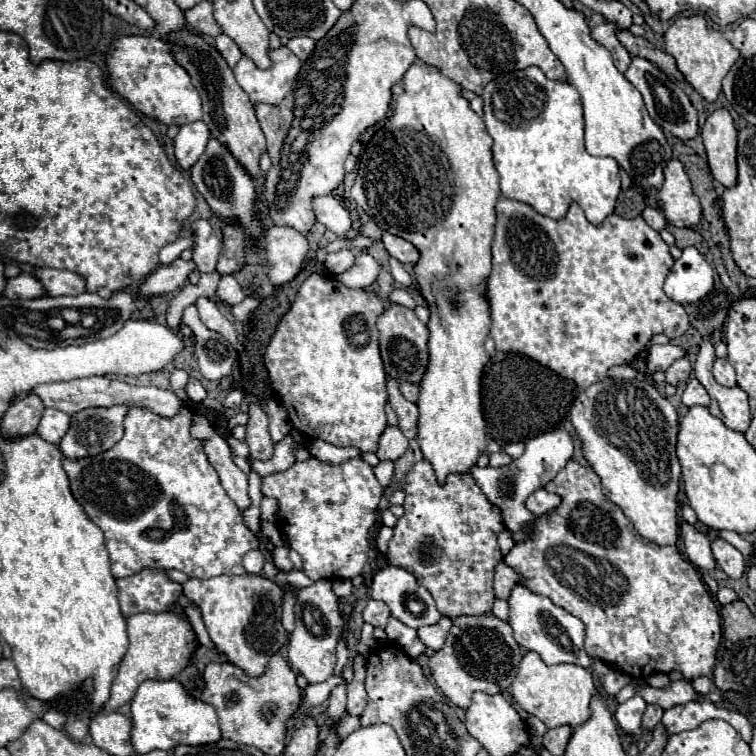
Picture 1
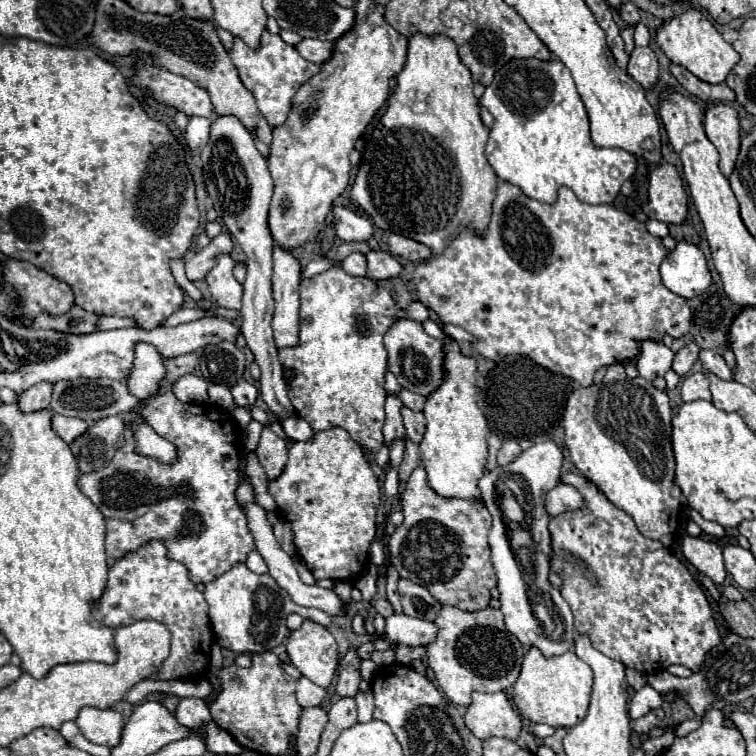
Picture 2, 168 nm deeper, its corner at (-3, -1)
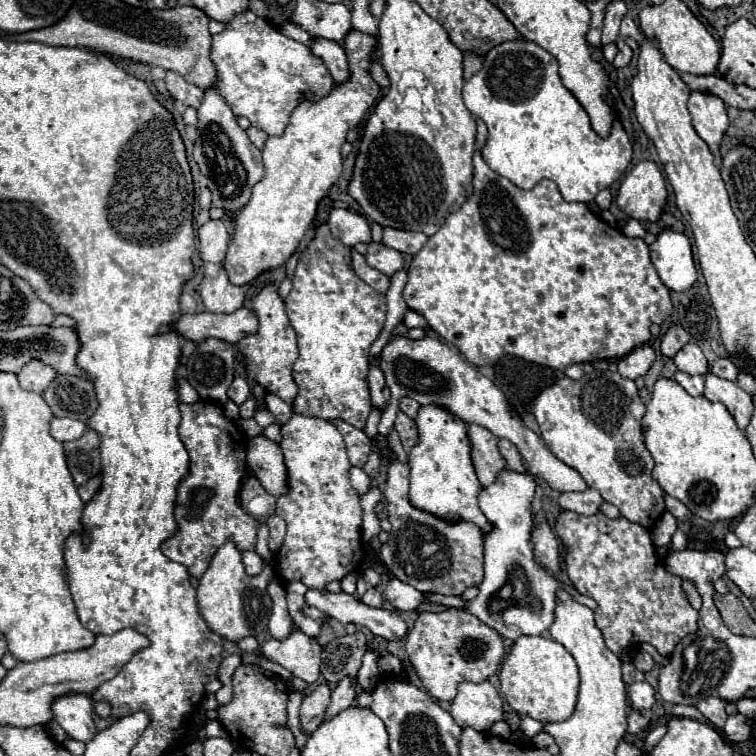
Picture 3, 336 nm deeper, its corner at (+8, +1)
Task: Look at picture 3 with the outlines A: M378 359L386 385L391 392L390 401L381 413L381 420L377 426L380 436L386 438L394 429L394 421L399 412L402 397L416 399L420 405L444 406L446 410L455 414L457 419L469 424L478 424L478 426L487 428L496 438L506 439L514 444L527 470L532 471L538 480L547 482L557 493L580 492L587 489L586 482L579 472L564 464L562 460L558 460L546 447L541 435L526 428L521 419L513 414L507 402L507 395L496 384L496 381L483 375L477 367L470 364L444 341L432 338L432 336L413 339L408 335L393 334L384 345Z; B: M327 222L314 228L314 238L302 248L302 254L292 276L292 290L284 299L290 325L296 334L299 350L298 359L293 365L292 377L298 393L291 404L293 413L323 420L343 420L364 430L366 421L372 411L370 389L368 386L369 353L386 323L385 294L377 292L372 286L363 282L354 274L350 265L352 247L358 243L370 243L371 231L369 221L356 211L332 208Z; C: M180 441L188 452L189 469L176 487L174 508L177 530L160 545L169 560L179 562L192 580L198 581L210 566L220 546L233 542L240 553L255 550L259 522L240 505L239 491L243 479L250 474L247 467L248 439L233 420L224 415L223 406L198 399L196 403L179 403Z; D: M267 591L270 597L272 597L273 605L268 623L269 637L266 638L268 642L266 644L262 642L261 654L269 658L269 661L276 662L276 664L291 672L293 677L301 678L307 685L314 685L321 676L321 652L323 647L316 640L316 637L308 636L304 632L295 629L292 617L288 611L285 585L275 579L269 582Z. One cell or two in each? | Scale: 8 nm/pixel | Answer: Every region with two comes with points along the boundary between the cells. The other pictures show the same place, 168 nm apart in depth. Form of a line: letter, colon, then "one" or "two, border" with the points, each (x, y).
A: one
B: two, border (326, 222), (329, 231), (345, 245), (351, 247)
C: one
D: two, border (294, 628), (286, 637), (281, 639), (269, 637)

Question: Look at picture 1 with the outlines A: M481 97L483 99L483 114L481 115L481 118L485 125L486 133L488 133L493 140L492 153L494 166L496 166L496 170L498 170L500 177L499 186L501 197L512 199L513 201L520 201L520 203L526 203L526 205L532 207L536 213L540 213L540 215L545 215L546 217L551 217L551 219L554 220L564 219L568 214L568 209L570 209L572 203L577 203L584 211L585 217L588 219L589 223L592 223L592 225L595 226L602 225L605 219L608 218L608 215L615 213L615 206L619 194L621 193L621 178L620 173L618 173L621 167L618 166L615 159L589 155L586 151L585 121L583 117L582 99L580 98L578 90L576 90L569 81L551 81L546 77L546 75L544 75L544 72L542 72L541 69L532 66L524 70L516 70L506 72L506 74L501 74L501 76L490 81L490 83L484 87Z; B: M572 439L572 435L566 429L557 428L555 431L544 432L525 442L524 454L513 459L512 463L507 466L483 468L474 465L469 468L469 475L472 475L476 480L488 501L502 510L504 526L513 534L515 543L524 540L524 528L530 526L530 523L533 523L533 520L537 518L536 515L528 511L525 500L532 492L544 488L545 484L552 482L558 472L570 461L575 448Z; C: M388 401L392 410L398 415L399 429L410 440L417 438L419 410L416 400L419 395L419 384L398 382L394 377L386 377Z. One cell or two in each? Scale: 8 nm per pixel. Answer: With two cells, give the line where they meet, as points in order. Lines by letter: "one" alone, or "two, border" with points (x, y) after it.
A: one
B: one
C: two, border (401, 382), (398, 385), (399, 391), (410, 401), (415, 402)

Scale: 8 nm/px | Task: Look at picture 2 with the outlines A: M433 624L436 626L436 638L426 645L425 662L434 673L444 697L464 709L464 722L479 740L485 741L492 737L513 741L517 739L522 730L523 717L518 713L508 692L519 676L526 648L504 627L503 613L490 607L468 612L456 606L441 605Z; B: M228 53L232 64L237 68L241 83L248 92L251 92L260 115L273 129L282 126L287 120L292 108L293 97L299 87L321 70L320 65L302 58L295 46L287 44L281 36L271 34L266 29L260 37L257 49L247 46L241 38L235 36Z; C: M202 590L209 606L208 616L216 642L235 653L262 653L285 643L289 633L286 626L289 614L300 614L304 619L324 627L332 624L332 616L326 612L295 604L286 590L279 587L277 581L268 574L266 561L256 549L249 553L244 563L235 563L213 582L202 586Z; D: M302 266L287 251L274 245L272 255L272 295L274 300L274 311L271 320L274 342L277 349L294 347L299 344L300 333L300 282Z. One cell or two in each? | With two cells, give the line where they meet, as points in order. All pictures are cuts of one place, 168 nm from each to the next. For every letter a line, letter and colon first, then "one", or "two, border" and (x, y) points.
A: two, border (507, 692), (505, 690), (491, 692), (475, 690), (471, 694), (471, 701), (463, 708)
B: one
C: two, border (244, 562), (256, 573), (267, 573)
D: one

